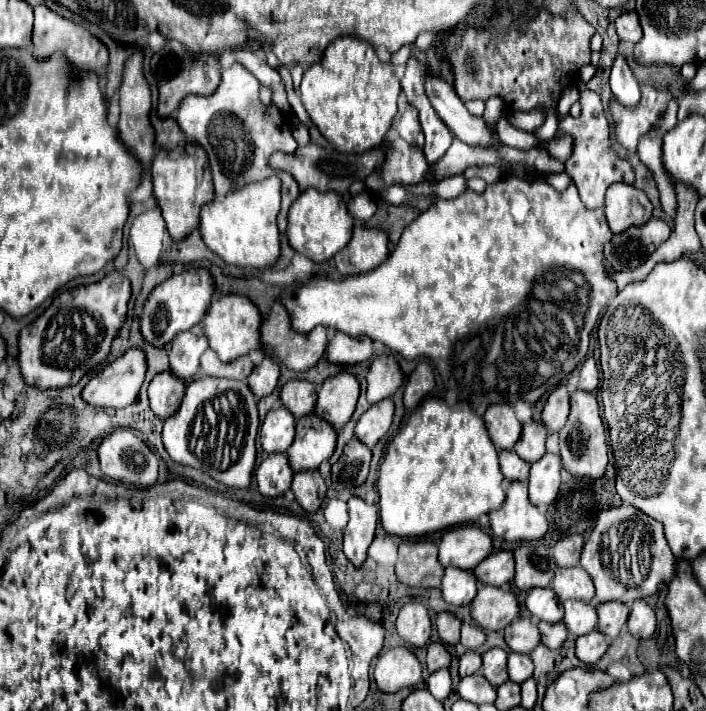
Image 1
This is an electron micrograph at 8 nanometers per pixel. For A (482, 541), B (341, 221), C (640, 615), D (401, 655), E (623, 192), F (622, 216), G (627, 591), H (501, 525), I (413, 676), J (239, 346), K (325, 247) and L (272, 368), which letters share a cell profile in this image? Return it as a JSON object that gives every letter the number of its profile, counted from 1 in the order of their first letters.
{"A":1,"B":2,"C":3,"D":4,"E":5,"F":5,"G":6,"H":7,"I":4,"J":8,"K":2,"L":9}

